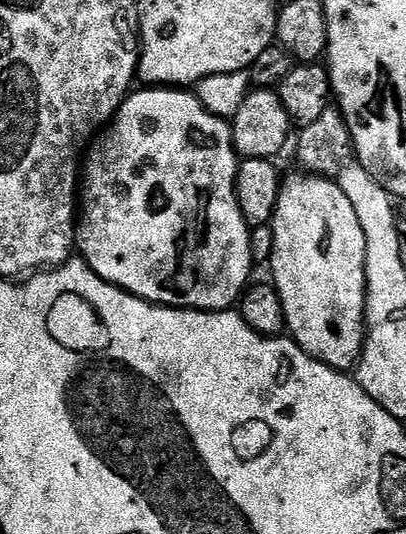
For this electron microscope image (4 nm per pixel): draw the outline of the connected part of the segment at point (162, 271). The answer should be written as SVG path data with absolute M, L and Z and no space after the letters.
M140 88L134 89L132 93L126 97L121 103L117 113L113 116L113 121L108 123L107 128L102 129L100 133L94 137L91 145L88 147L87 153L83 158L83 169L79 174L79 221L75 226L75 246L79 251L80 257L84 258L85 263L96 272L100 278L107 280L111 284L115 284L120 290L126 290L129 294L134 294L136 298L142 298L148 302L155 302L158 306L176 306L178 310L228 310L238 305L239 299L245 293L250 285L249 273L255 269L255 263L251 254L251 246L249 244L251 227L245 223L243 216L239 212L239 204L235 196L235 176L237 175L237 163L239 155L233 148L233 134L228 121L219 116L215 116L211 112L207 112L201 101L197 99L196 93L190 92L185 88Z

